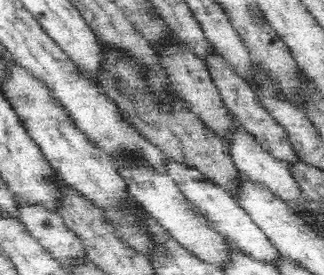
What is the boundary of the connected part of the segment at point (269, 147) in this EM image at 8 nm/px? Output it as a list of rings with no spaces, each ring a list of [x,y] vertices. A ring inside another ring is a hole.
[[[218,53],[208,61],[208,71],[216,83],[225,105],[235,114],[236,121],[243,126],[243,129],[255,137],[255,142],[259,144],[261,150],[289,169],[299,165],[302,161],[291,145],[285,129],[275,121],[275,118],[271,117],[271,114],[261,104],[255,101],[255,92],[249,88],[249,84],[239,78]]]

